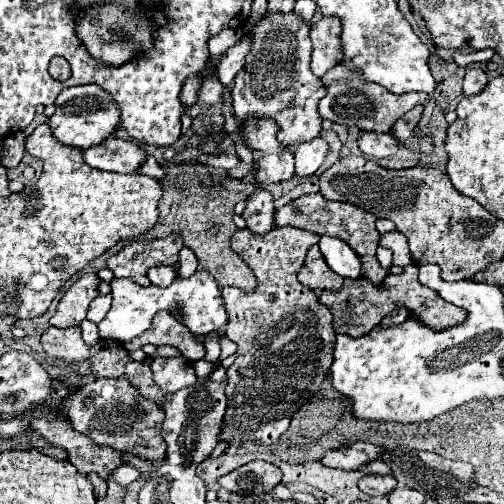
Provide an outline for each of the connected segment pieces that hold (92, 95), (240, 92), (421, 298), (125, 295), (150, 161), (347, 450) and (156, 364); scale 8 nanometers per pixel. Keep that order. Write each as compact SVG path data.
M77 85L77 87L69 87L65 89L67 91L67 111L65 107L61 105L61 97L55 101L55 113L49 117L49 127L51 127L51 133L53 137L59 141L59 143L65 143L65 145L73 145L73 147L91 147L95 143L101 143L103 139L107 139L115 125L119 123L119 109L115 107L115 103L111 101L111 97L107 95L107 91L103 91L101 87L97 85Z
M275 13L275 15L265 15L253 29L253 49L251 53L245 57L245 67L243 71L233 79L233 111L235 117L243 123L243 119L255 117L255 119L275 119L275 123L279 123L279 133L277 139L279 143L283 143L285 147L291 145L299 145L299 143L307 143L315 137L319 137L321 133L321 123L323 117L319 115L319 99L323 99L325 95L325 87L321 83L319 77L313 75L309 61L311 61L311 39L309 39L309 23L303 23L295 13Z
M407 265L401 275L389 273L381 285L375 285L365 277L359 277L358 280L345 279L345 283L339 291L323 291L319 297L319 303L329 307L331 315L333 315L335 331L351 335L351 337L361 337L361 335L369 333L373 327L377 327L381 323L383 317L391 315L399 307L405 307L415 319L419 319L423 325L427 325L435 331L455 327L459 323L463 323L463 319L467 319L467 313L461 311L461 307L447 303L435 291L431 291L429 287L419 283L417 265Z
M197 271L189 279L177 277L169 287L157 287L157 285L141 287L141 285L133 283L131 279L113 279L111 289L113 289L111 291L111 295L113 295L111 311L97 325L99 335L105 341L127 343L149 329L157 311L171 313L173 307L181 307L181 323L185 327L189 327L191 333L211 333L211 331L217 331L219 327L223 327L227 321L227 313L225 313L219 285L215 283L213 275L207 275L207 271Z
M149 155L149 157L143 161L143 167L139 167L139 171L155 179L159 179L159 177L163 175L163 171L161 171L159 163L157 163L157 161L155 161L151 155Z
M357 441L357 443L345 445L341 449L327 451L325 457L321 459L321 463L327 465L327 467L343 469L343 471L359 471L361 467L369 465L371 461L381 459L383 453L385 453L385 449L379 447L379 445Z
M155 357L151 363L153 379L161 387L165 395L173 395L183 387L193 387L197 383L197 375L193 363L185 357Z

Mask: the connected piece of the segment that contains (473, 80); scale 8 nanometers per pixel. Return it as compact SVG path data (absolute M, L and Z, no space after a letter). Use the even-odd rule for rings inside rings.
M469 69L467 75L465 75L465 81L463 81L463 95L465 97L471 97L471 95L477 95L479 91L485 89L487 85L487 75L483 69Z

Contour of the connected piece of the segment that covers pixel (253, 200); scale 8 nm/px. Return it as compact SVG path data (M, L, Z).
M259 189L259 191L255 191L255 195L251 195L247 199L243 219L247 221L249 231L261 235L261 233L269 233L273 229L273 213L275 213L273 195L265 189Z

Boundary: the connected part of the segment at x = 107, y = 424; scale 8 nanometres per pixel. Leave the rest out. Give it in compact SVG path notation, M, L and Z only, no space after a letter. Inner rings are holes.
M97 379L89 385L75 389L61 401L57 415L69 421L75 431L91 437L97 445L143 457L157 467L165 459L165 443L159 435L163 409L143 399L139 391L133 385L129 385L127 379Z

